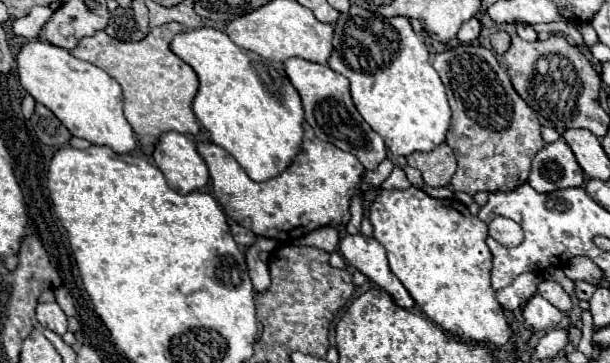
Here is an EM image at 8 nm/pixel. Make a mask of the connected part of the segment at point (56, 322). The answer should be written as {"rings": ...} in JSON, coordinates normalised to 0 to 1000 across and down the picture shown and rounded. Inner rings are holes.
{"rings":[[[85,832],[85,837],[62,837],[59,865],[62,865],[62,887],[66,887],[72,904],[79,904],[79,909],[98,920],[98,926],[111,909],[111,904],[108,904],[108,898],[111,898],[108,865],[102,860],[102,848],[98,848],[92,832]]]}

